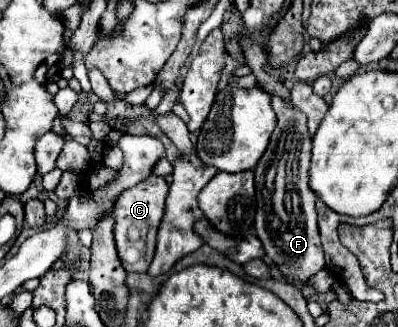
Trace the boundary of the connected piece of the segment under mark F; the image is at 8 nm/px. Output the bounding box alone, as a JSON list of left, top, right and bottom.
[255,96,325,282]

